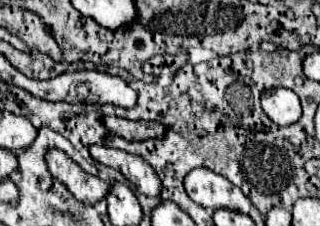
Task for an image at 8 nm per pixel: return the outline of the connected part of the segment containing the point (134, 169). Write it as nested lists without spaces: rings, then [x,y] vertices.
[[[91,146],[91,158],[99,164],[111,166],[115,170],[119,170],[121,174],[125,174],[125,178],[137,186],[139,192],[143,192],[145,196],[153,198],[161,194],[161,180],[155,174],[155,170],[151,168],[151,164],[147,164],[141,156],[123,152],[123,150],[115,150],[115,148],[107,148],[107,146]]]

